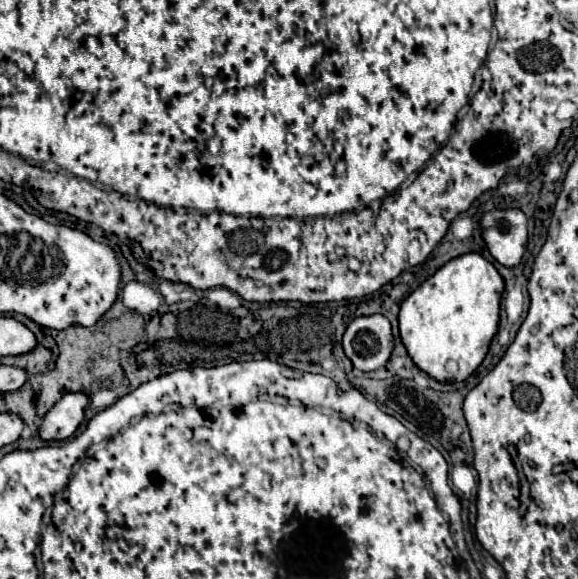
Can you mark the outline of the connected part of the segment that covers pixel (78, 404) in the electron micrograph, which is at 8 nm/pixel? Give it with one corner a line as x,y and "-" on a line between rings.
66,394
58,400
42,418
40,438
44,442
50,440
66,440
70,438
84,418
84,408
88,406
88,396
84,394

